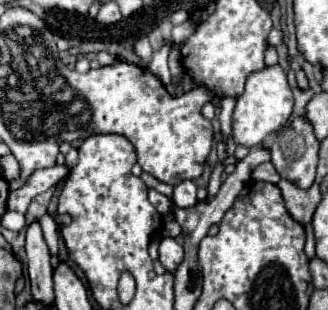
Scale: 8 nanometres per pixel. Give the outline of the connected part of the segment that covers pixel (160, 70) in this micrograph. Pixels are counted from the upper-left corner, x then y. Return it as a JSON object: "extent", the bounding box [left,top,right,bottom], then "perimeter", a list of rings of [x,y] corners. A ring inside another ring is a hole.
{"extent":[148,42,174,86],"perimeter":[[[166,42],[166,44],[152,56],[152,62],[148,64],[148,70],[150,70],[152,74],[156,74],[166,86],[172,84],[172,76],[170,76],[170,70],[168,70],[168,54],[170,54],[172,48],[174,48],[174,44],[172,44],[172,42]]]}

